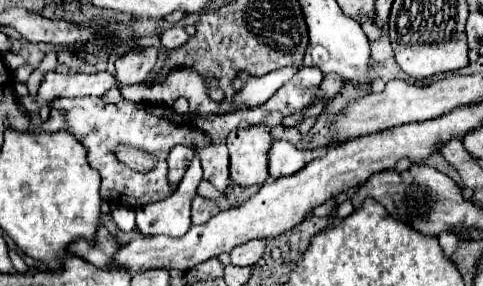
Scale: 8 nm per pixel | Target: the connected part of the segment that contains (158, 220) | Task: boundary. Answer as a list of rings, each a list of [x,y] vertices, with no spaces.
[[[197,153],[184,173],[178,189],[164,201],[136,209],[136,229],[142,235],[180,237],[190,229],[190,203],[202,181],[202,167]]]

